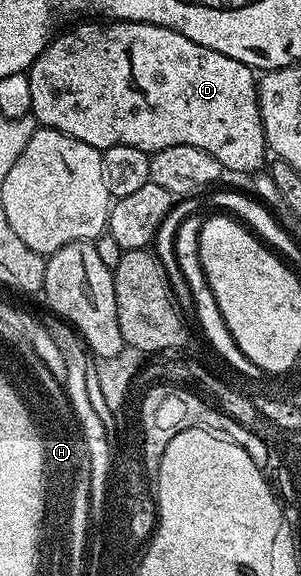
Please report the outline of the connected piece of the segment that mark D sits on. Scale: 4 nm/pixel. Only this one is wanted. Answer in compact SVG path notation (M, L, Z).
M132 20L79 22L70 30L64 31L52 39L51 43L47 45L47 49L31 63L27 78L27 92L31 95L30 115L42 127L52 128L61 134L69 134L94 148L102 150L113 146L137 146L137 150L150 154L165 150L165 146L185 146L188 144L189 146L197 146L197 150L205 150L209 154L213 154L213 158L217 158L219 165L228 173L247 172L246 174L254 174L264 167L263 155L268 155L269 149L261 126L259 86L256 73L249 65L237 62L237 58L229 58L225 54L217 54L217 50L209 50L205 46L197 46L197 42L189 42L189 38L185 38L185 34L180 32L174 32L156 24L135 24Z

